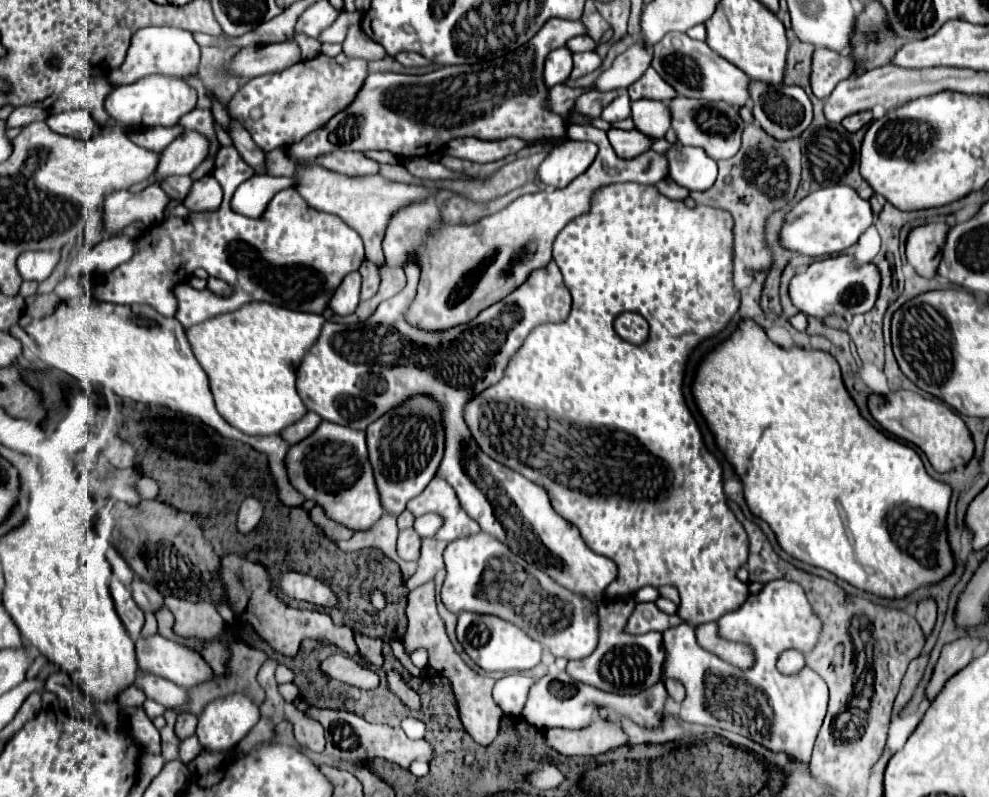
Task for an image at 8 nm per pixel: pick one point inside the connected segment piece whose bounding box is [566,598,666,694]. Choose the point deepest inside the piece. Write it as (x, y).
(622, 663)

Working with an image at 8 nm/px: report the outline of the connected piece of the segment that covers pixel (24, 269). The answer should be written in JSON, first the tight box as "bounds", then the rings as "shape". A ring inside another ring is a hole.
{"bounds":[16,252,64,282],"shape":[[[22,252],[16,260],[16,268],[22,280],[44,282],[60,260],[64,260],[64,252]]]}

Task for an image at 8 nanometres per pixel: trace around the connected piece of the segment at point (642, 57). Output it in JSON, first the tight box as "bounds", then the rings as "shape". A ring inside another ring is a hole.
{"bounds":[594,40,652,92],"shape":[[[638,40],[626,52],[622,52],[608,70],[604,70],[598,76],[594,86],[604,92],[614,88],[628,88],[634,80],[638,80],[646,72],[650,62],[652,62],[652,50],[644,48],[644,44],[640,44]]]}

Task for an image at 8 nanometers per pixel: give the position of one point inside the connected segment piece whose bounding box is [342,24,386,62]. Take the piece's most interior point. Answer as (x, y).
(357, 45)

